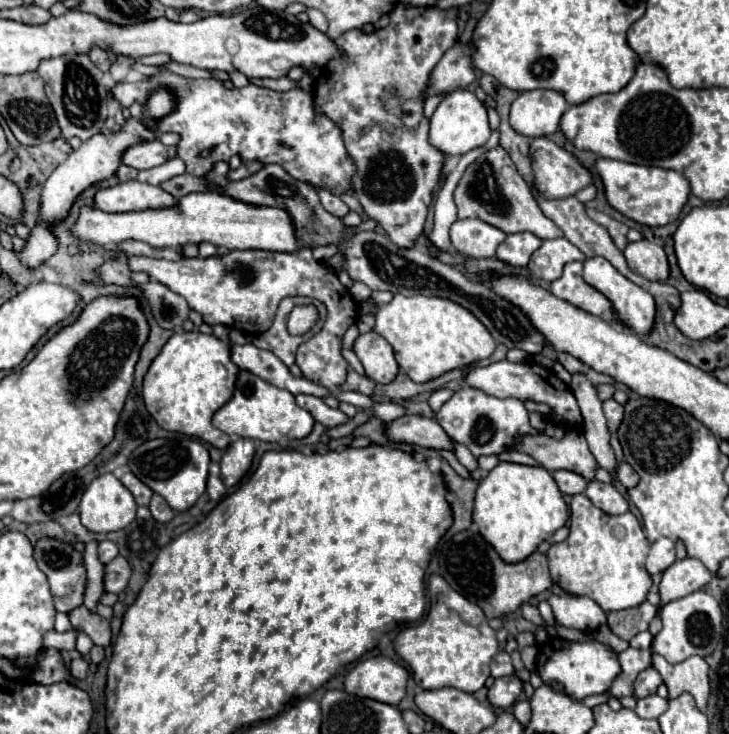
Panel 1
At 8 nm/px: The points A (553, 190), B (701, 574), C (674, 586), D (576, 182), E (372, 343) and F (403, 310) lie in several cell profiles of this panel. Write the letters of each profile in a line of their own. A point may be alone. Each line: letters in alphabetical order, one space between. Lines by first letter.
A D
B C
E
F

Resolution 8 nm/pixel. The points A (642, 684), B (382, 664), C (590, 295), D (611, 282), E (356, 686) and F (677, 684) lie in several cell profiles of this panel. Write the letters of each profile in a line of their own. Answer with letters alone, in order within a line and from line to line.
A
B E
C
D
F

